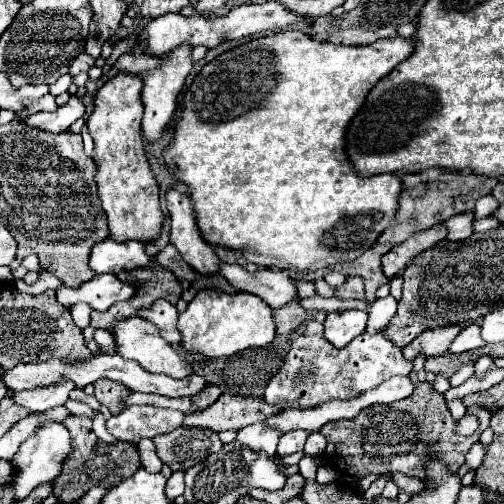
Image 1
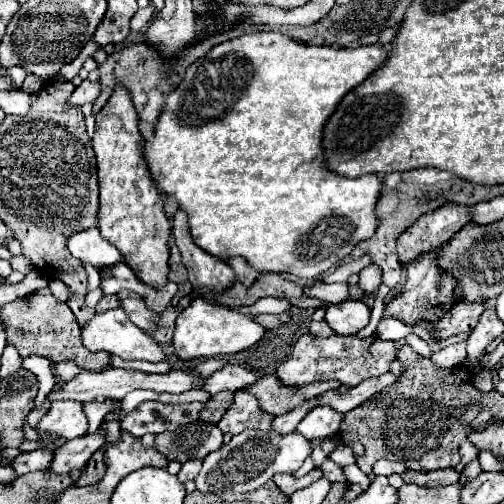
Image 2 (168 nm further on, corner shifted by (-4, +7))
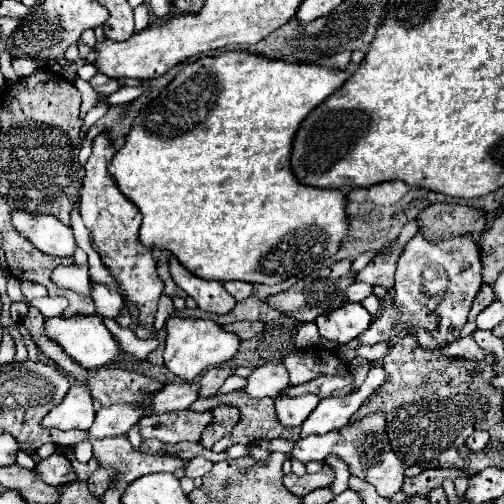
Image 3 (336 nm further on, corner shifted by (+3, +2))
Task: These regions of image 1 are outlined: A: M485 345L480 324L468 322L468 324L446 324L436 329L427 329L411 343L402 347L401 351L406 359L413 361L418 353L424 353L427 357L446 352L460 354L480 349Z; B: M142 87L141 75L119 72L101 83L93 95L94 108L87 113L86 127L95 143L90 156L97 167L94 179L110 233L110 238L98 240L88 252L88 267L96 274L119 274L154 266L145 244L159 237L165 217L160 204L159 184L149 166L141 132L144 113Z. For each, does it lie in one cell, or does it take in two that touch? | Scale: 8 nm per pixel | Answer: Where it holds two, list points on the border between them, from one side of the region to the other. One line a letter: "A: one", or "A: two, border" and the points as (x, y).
A: two, border (466, 324), (448, 346), (448, 351)
B: two, border (109, 238), (118, 242), (134, 239), (144, 244)

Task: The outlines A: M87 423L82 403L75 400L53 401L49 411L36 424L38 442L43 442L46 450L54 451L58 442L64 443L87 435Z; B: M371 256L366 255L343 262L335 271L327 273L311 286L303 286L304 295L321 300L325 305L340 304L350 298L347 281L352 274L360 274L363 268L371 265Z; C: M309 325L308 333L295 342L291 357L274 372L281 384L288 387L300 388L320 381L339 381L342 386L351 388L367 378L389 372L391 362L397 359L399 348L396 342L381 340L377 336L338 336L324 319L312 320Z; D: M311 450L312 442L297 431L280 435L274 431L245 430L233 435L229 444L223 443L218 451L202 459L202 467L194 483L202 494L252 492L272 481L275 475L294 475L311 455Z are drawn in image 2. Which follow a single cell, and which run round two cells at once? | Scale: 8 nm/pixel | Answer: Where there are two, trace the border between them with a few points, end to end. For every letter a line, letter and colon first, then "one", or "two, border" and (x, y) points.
A: one
B: two, border (320, 280), (324, 283), (343, 282), (346, 284)
C: two, border (308, 333), (322, 337), (334, 335)
D: one

